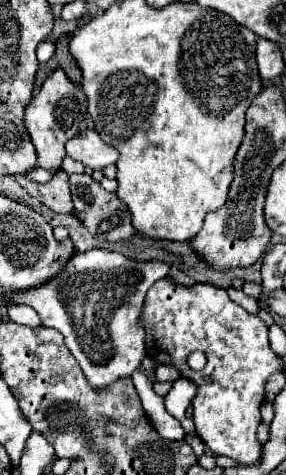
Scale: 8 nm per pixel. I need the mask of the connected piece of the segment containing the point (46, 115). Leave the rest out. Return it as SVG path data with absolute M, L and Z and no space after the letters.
M61 69L53 71L37 91L33 101L29 103L29 107L25 109L25 127L29 131L31 143L35 145L39 167L49 171L61 169L65 157L65 143L75 135L75 129L83 121L85 111L87 111L87 99L81 93L81 89L75 87Z

